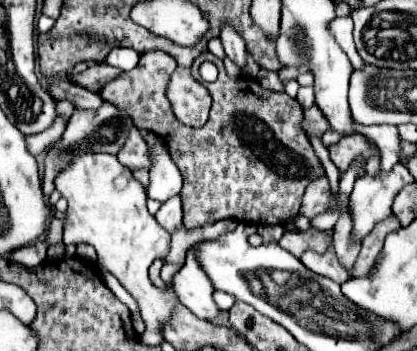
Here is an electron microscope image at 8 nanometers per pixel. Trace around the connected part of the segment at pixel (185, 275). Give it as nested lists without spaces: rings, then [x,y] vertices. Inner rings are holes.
[[[187,250],[185,266],[175,274],[173,288],[183,306],[187,306],[197,318],[215,322],[219,318],[219,308],[213,300],[213,284],[207,274],[199,268],[193,250]]]

